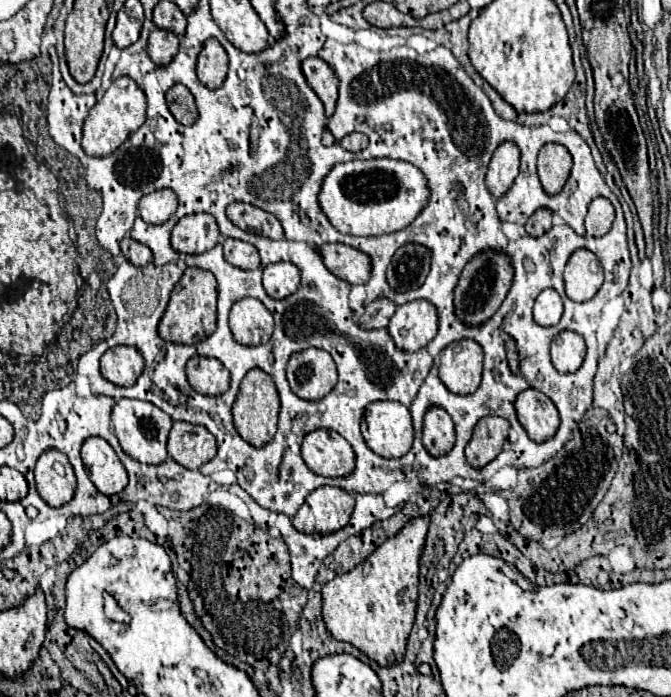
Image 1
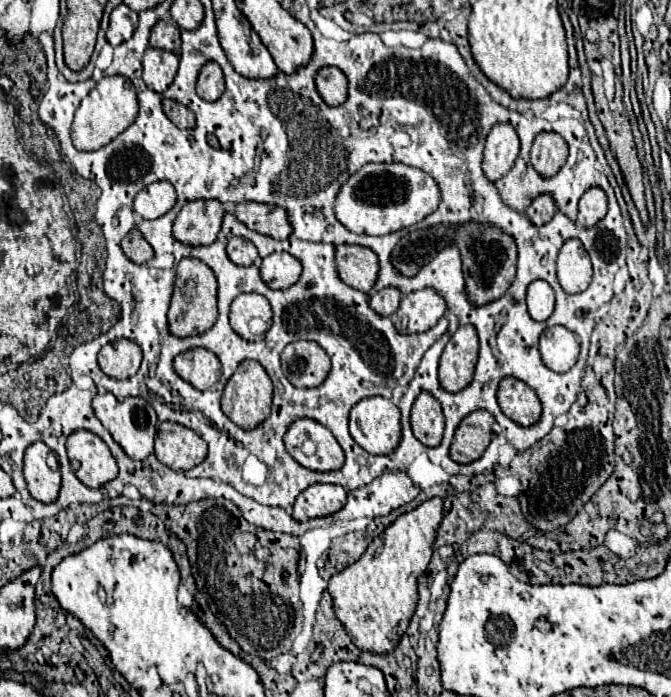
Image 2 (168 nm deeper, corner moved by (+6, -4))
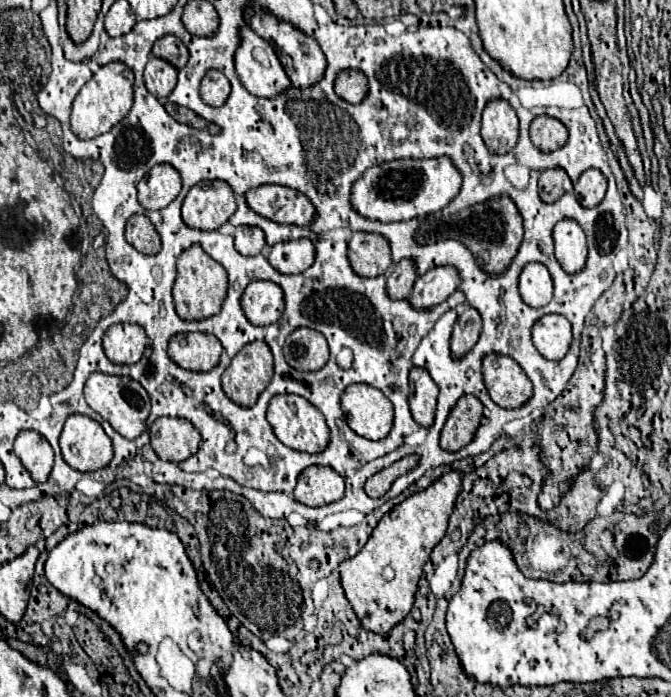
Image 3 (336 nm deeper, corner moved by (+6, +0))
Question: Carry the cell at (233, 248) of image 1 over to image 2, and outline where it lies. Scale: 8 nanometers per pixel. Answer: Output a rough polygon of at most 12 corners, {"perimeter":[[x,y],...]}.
{"perimeter":[[245,238],[227,240],[227,256],[237,266],[251,266],[257,248]]}

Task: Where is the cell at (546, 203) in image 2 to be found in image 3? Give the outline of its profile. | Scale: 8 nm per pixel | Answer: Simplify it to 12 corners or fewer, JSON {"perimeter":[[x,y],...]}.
{"perimeter":[[563,168],[541,172],[539,196],[555,202],[573,184]]}

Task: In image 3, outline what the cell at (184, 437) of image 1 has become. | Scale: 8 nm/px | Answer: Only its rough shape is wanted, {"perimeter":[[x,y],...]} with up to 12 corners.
{"perimeter":[[157,418],[151,446],[159,458],[181,462],[201,436],[189,420]]}

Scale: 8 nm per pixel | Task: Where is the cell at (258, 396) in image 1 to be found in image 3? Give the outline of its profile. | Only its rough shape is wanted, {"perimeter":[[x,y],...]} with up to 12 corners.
{"perimeter":[[263,340],[243,346],[225,368],[225,394],[253,406],[273,378]]}

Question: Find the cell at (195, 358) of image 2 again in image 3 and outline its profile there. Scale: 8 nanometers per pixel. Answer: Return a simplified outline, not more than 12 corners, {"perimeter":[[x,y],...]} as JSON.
{"perimeter":[[205,332],[169,340],[171,360],[193,372],[219,364],[221,342]]}

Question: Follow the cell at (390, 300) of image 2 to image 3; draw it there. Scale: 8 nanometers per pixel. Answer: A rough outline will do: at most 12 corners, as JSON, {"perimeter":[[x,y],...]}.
{"perimeter":[[403,258],[387,272],[391,298],[407,298],[417,280],[413,260]]}

